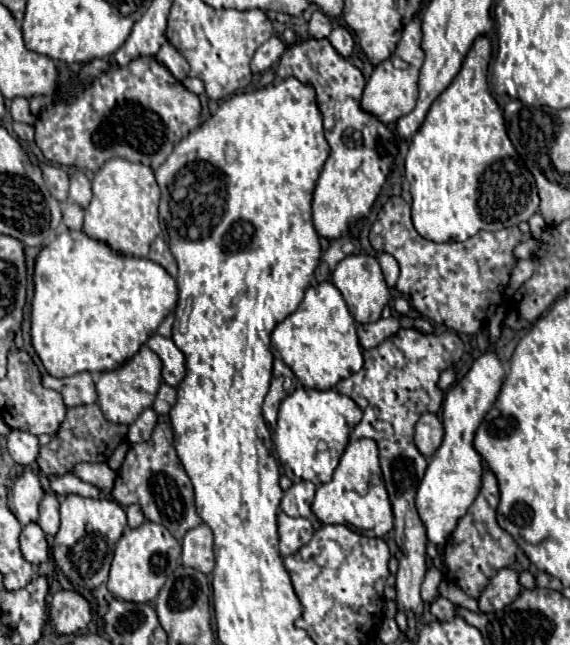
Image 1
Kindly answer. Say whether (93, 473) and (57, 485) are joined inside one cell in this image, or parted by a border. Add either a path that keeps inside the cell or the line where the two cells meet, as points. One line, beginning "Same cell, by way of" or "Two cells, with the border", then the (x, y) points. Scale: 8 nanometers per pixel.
Two cells, with the border (70, 473), (73, 473), (83, 482), (97, 486), (104, 495)

